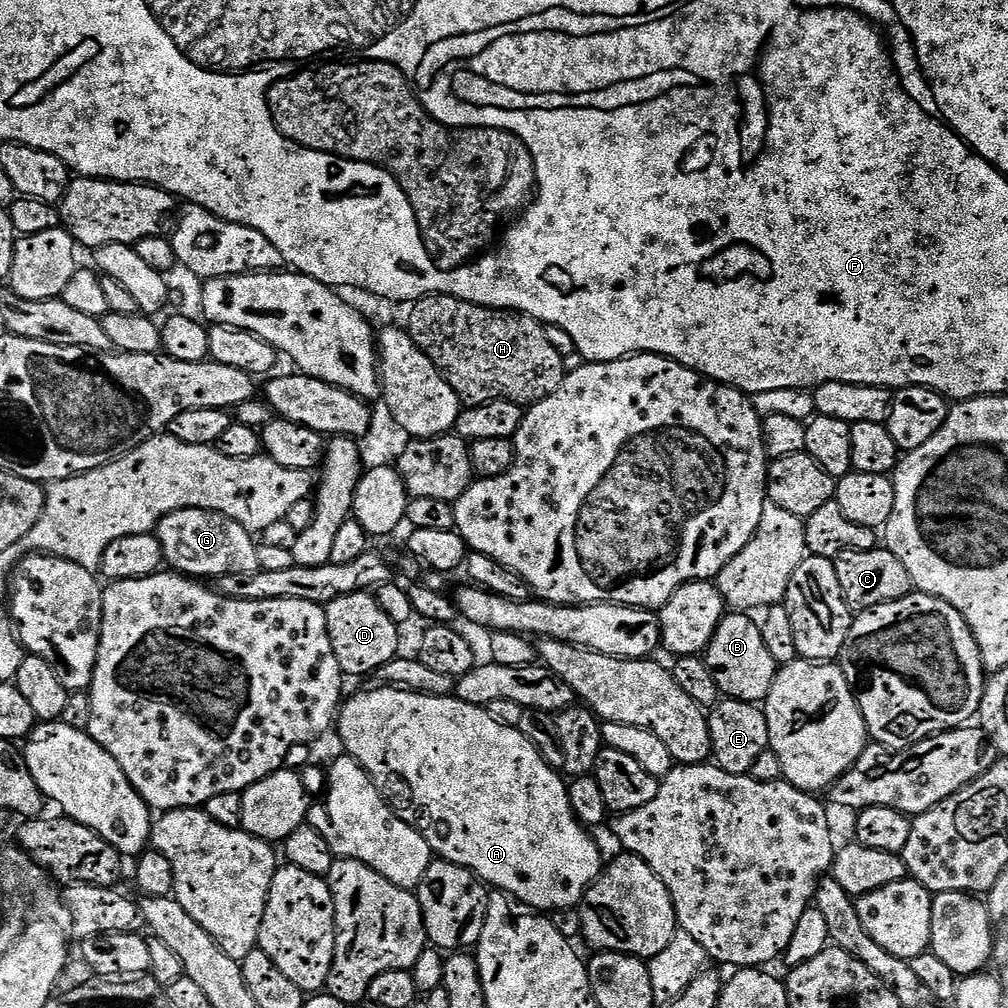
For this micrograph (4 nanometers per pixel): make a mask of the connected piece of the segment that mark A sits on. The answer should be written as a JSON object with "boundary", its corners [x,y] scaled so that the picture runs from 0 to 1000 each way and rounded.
{"boundary":[[[376,682],[369,683],[366,687],[357,687],[346,694],[344,691],[338,697],[335,703],[337,734],[341,737],[340,745],[350,750],[364,764],[371,780],[380,788],[383,797],[397,808],[399,815],[415,822],[436,852],[445,853],[454,859],[464,861],[475,873],[479,873],[481,878],[503,887],[509,894],[517,893],[518,896],[525,897],[528,900],[525,902],[551,903],[572,900],[578,893],[579,886],[583,884],[583,880],[588,877],[592,869],[596,868],[597,856],[595,857],[595,841],[587,834],[588,826],[576,817],[565,800],[561,771],[543,758],[538,748],[534,748],[531,740],[516,727],[515,722],[507,722],[494,716],[484,707],[483,701],[475,702],[463,698],[452,693],[451,689],[420,690],[414,687],[401,687],[398,683]]]}

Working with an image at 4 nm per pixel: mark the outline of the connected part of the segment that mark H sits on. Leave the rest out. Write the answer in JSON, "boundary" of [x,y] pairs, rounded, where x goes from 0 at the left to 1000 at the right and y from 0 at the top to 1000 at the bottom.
{"boundary":[[[420,294],[419,297],[412,299],[408,303],[409,311],[405,313],[405,321],[403,320],[403,328],[409,332],[411,339],[416,345],[425,352],[427,359],[431,359],[431,363],[440,372],[442,379],[450,387],[450,391],[455,395],[457,402],[467,403],[469,401],[481,401],[487,397],[505,397],[517,403],[527,403],[534,400],[535,397],[540,397],[546,391],[550,391],[550,387],[554,387],[554,383],[558,383],[562,372],[562,364],[560,365],[560,357],[556,354],[554,346],[548,342],[548,337],[544,334],[545,326],[537,321],[535,317],[529,313],[521,313],[513,312],[507,308],[497,308],[494,306],[483,306],[477,302],[470,300],[462,300],[455,298],[449,294]]]}

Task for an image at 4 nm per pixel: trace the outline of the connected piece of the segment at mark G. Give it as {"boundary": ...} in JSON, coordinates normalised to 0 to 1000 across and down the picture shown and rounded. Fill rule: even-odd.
{"boundary":[[[178,504],[159,516],[153,529],[161,542],[166,563],[188,573],[213,573],[220,569],[248,569],[258,566],[256,540],[232,514],[199,504]]]}

